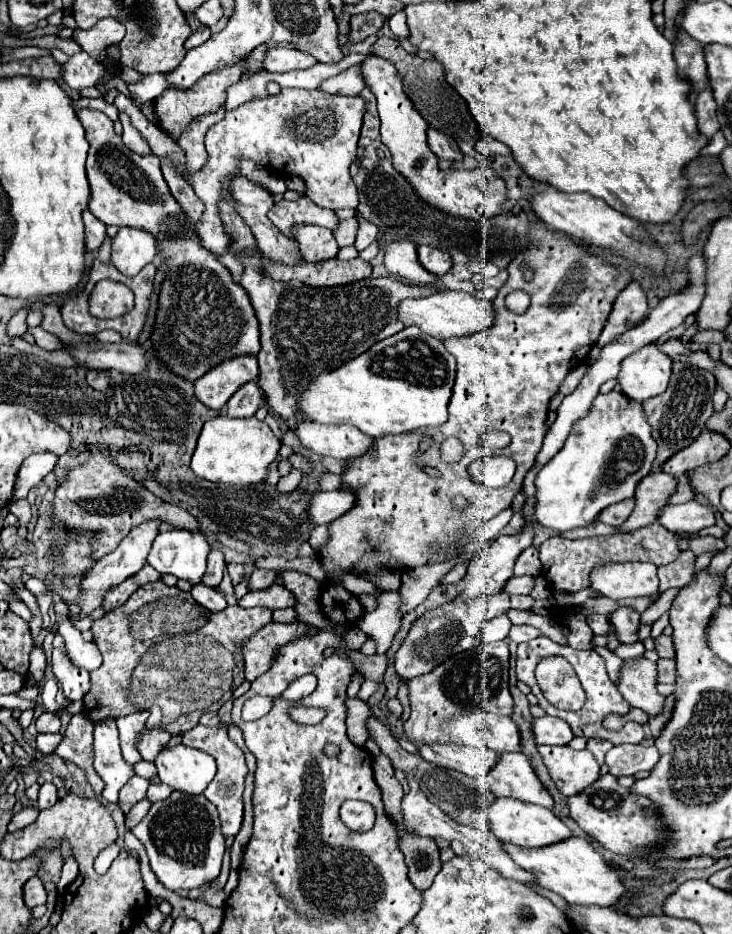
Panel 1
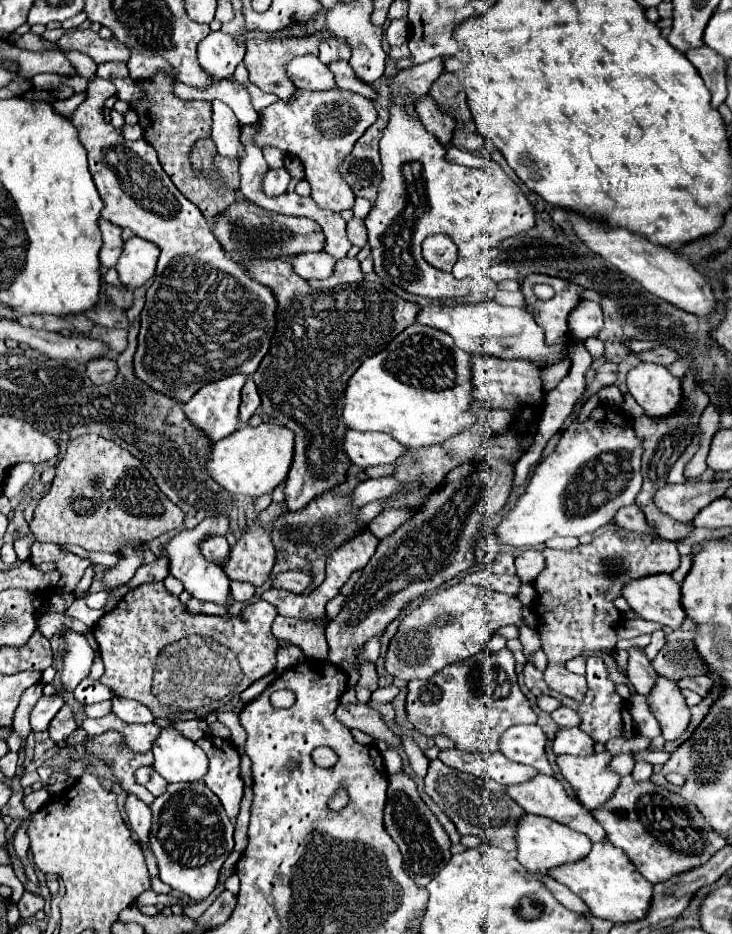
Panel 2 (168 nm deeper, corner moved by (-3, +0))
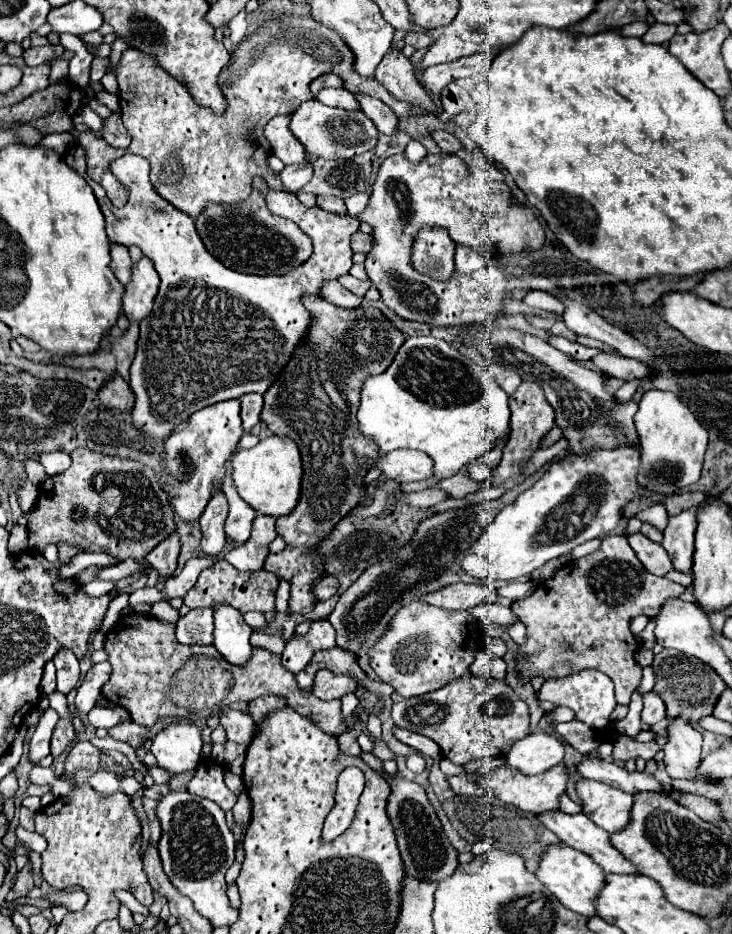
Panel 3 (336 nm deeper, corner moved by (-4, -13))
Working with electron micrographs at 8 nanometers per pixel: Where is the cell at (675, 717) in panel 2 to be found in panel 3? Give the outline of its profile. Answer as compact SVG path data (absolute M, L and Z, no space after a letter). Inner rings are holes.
M669 720L663 762L671 778L695 778L693 772L699 764L701 742L701 732L687 720Z

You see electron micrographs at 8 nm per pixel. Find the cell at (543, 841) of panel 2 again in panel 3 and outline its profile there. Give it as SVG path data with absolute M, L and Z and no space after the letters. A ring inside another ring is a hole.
M553 844L545 848L539 860L539 868L535 876L545 884L545 888L569 910L583 914L583 916L595 916L593 900L601 886L605 884L605 872L599 864L595 864L587 854L577 852L575 848L569 848L567 844Z

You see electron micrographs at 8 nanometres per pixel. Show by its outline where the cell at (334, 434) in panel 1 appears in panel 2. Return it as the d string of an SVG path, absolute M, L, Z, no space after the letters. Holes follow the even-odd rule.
M346 431L344 451L354 465L362 469L372 465L396 463L408 451L406 445L396 443L396 439L388 433L362 433L362 431Z

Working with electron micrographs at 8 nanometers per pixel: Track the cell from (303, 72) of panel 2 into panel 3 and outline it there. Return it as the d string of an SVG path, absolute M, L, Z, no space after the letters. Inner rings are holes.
M323 88L317 94L317 100L325 106L337 106L337 108L343 108L343 110L359 110L357 100L345 88Z

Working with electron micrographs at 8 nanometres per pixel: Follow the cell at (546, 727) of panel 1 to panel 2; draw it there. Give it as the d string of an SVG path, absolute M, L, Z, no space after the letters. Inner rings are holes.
M560 729L554 739L554 753L556 755L592 755L594 741L582 729Z

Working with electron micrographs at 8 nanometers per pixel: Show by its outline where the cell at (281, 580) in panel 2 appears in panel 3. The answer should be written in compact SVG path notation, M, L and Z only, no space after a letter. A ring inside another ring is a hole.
M323 576L321 580L317 580L317 584L313 584L313 596L321 602L321 600L329 600L339 588L339 582L335 576Z

